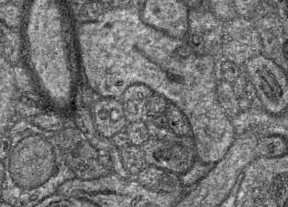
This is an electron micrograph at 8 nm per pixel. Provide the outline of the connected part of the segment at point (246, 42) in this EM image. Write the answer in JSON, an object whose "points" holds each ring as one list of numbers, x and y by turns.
{"points":[[237,16,223,21,222,59,243,66,252,57,262,54,262,40,250,18]]}

